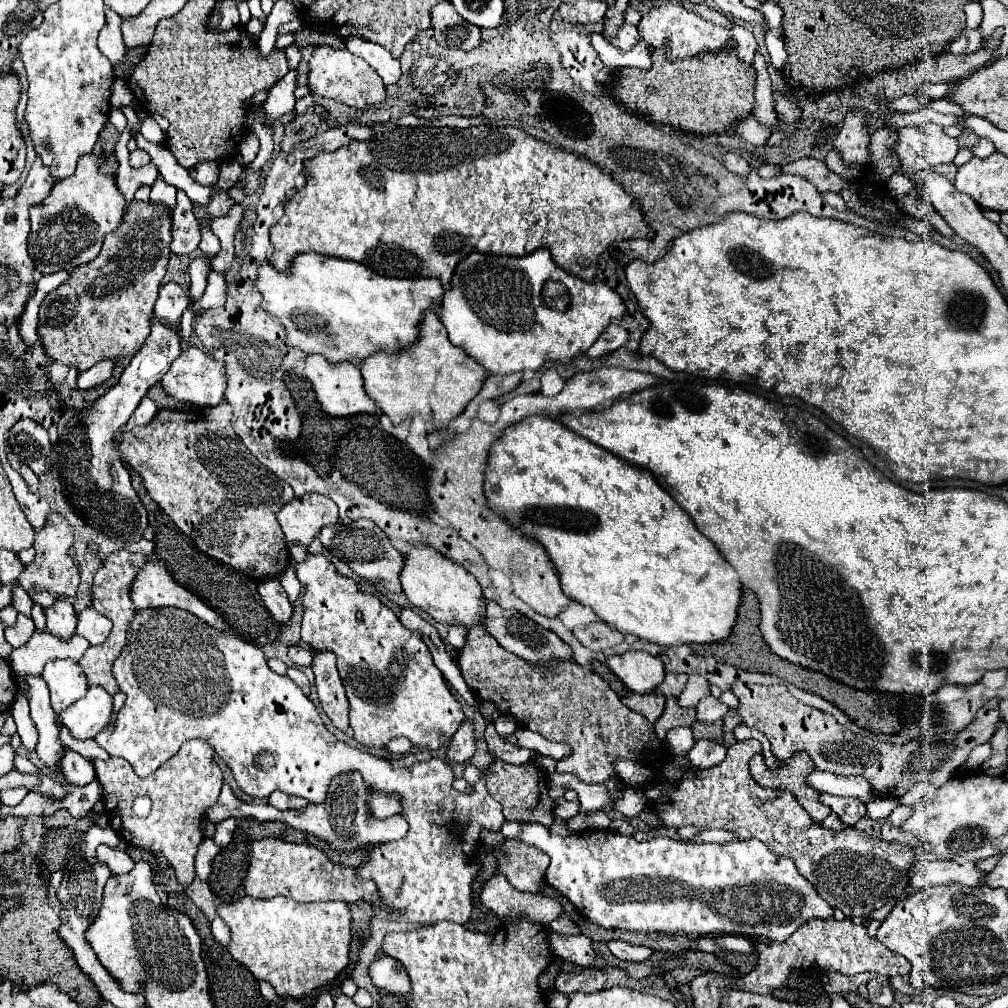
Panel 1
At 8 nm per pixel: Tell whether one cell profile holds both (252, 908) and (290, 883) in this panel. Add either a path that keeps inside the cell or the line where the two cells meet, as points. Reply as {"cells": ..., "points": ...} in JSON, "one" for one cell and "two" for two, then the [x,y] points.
{"cells":"two","points":[[245,895],[249,895],[249,898],[265,900],[279,896],[289,897],[298,903],[338,900],[345,901],[348,904]]}

